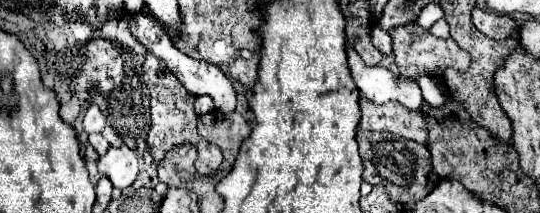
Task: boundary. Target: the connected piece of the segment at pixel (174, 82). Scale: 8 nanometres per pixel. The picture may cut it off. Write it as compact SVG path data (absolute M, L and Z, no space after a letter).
M152 53L146 55L144 61L144 81L150 91L150 131L148 131L148 147L152 153L152 159L158 163L164 159L164 153L170 151L178 143L192 143L198 147L198 155L202 157L202 171L200 175L210 175L214 173L220 163L222 163L222 151L220 147L210 145L204 141L198 131L196 131L196 119L198 115L194 113L194 95L190 95L182 83L166 71L166 63L154 57Z

